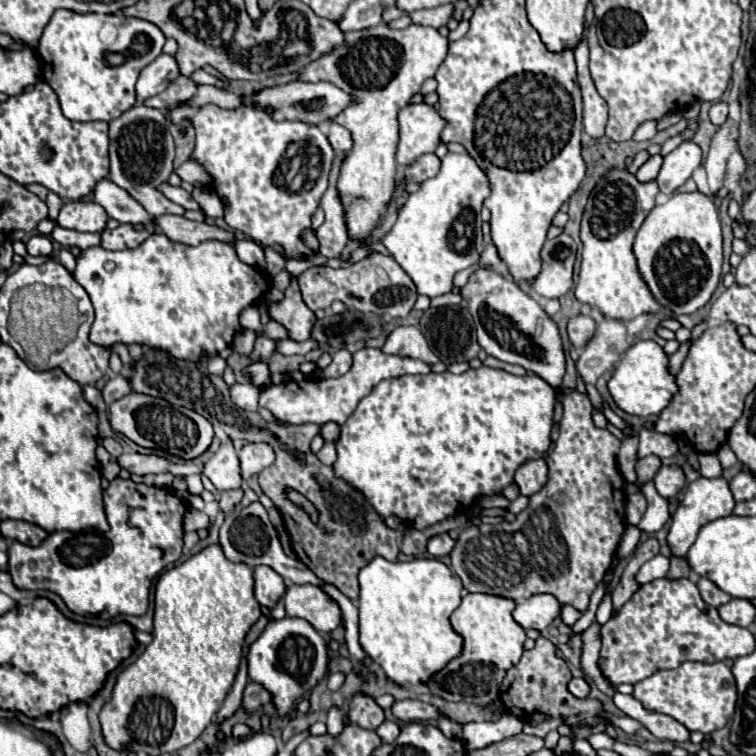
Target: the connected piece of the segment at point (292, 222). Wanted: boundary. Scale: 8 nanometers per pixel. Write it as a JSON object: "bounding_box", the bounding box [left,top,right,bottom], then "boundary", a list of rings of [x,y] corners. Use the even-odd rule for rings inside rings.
{"bounding_box":[170,104,334,260],"boundary":[[[214,104],[202,108],[176,108],[170,112],[170,118],[190,120],[194,124],[196,146],[190,160],[204,166],[212,190],[224,204],[224,220],[232,230],[244,232],[262,246],[278,244],[284,250],[284,260],[306,260],[316,254],[306,246],[304,232],[310,228],[310,218],[328,188],[330,166],[334,162],[334,150],[318,126],[298,120],[276,122],[268,112],[246,104],[238,110],[222,110]],[[290,144],[300,144],[304,148],[306,180],[302,192],[288,192],[286,186],[276,184],[276,170]]]}

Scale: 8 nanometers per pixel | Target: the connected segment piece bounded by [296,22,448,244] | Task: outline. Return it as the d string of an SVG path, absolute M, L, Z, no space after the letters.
M380 22L378 26L366 28L366 30L358 30L358 32L346 32L344 34L344 42L342 46L330 50L330 54L322 54L322 58L310 62L310 66L304 66L302 70L298 70L298 80L300 82L330 82L342 90L346 90L352 98L350 106L346 106L346 110L342 110L342 114L338 114L338 118L332 118L334 122L338 122L340 126L348 128L352 134L352 150L346 154L346 158L342 160L342 170L338 174L338 196L340 202L344 206L344 220L346 220L346 230L348 230L348 238L350 240L358 240L358 242L366 242L366 238L382 226L384 216L388 216L390 210L390 200L394 196L394 188L396 188L396 144L398 144L398 120L396 114L400 108L408 106L410 96L414 96L422 82L426 78L432 78L438 70L438 66L442 64L444 56L448 50L448 40L444 36L438 34L436 28L430 26L418 26L418 24L410 24L408 28L402 30L394 30L388 24Z

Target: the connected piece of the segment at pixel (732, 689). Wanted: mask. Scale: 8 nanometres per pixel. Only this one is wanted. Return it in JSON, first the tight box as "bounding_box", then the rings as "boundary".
{"bounding_box":[634,660,736,734],"boundary":[[[722,660],[714,664],[684,662],[674,670],[660,670],[650,678],[634,684],[634,698],[638,698],[648,710],[662,712],[682,722],[688,730],[698,730],[702,734],[712,734],[722,728],[726,720],[734,714],[736,706],[736,684],[732,676],[732,660]]]}

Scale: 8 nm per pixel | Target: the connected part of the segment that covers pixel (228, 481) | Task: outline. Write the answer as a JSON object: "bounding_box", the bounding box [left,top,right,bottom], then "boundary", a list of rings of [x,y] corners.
{"bounding_box":[202,440,242,492],"boundary":[[[228,440],[218,448],[218,452],[210,458],[208,464],[204,464],[202,472],[212,480],[212,484],[222,492],[222,490],[234,490],[240,488],[242,478],[240,478],[240,462],[238,462],[238,452]]]}

